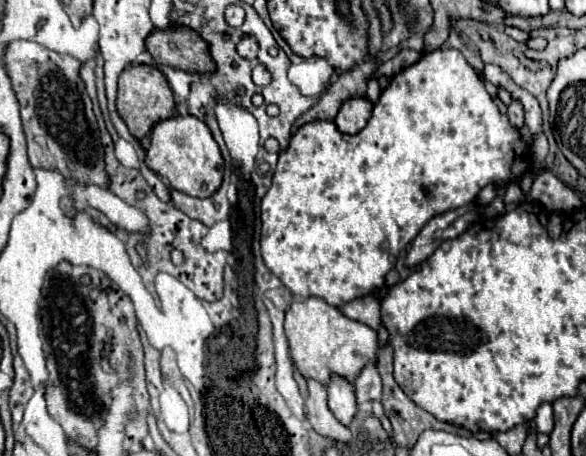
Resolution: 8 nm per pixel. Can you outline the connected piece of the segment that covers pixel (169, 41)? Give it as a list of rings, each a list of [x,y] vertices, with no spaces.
[[[172,27],[168,31],[156,29],[146,47],[158,65],[182,69],[186,73],[214,73],[216,63],[208,51],[208,43],[188,27]]]

